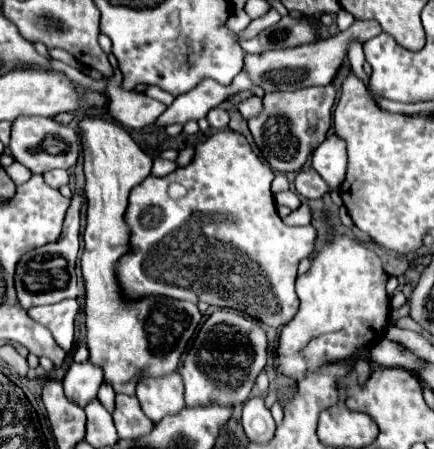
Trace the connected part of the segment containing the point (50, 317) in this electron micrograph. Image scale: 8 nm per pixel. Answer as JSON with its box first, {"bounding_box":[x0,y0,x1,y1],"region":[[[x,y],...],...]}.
{"bounding_box":[27,300,79,350],"region":[[[61,300],[57,304],[51,306],[35,306],[29,308],[27,314],[43,324],[55,338],[55,342],[63,348],[63,350],[71,350],[73,348],[73,332],[75,332],[75,314],[77,314],[79,306],[75,300]]]}

